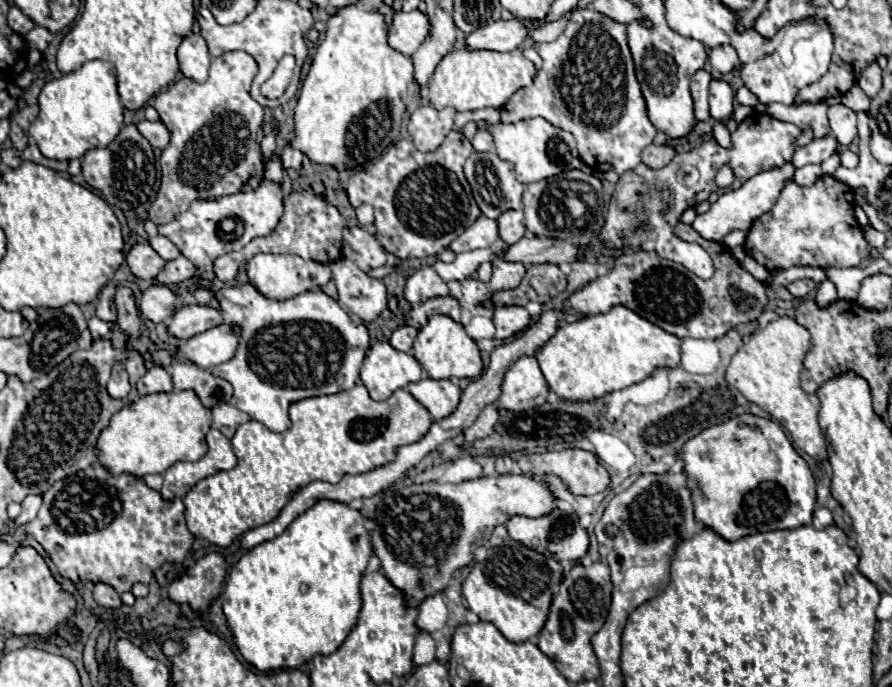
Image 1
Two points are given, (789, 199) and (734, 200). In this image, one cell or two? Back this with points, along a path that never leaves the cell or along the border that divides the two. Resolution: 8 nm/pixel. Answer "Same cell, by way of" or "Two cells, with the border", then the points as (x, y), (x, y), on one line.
Two cells, with the border (749, 230), (752, 227), (752, 223), (758, 217), (761, 217), (774, 207), (784, 187), (794, 180)

